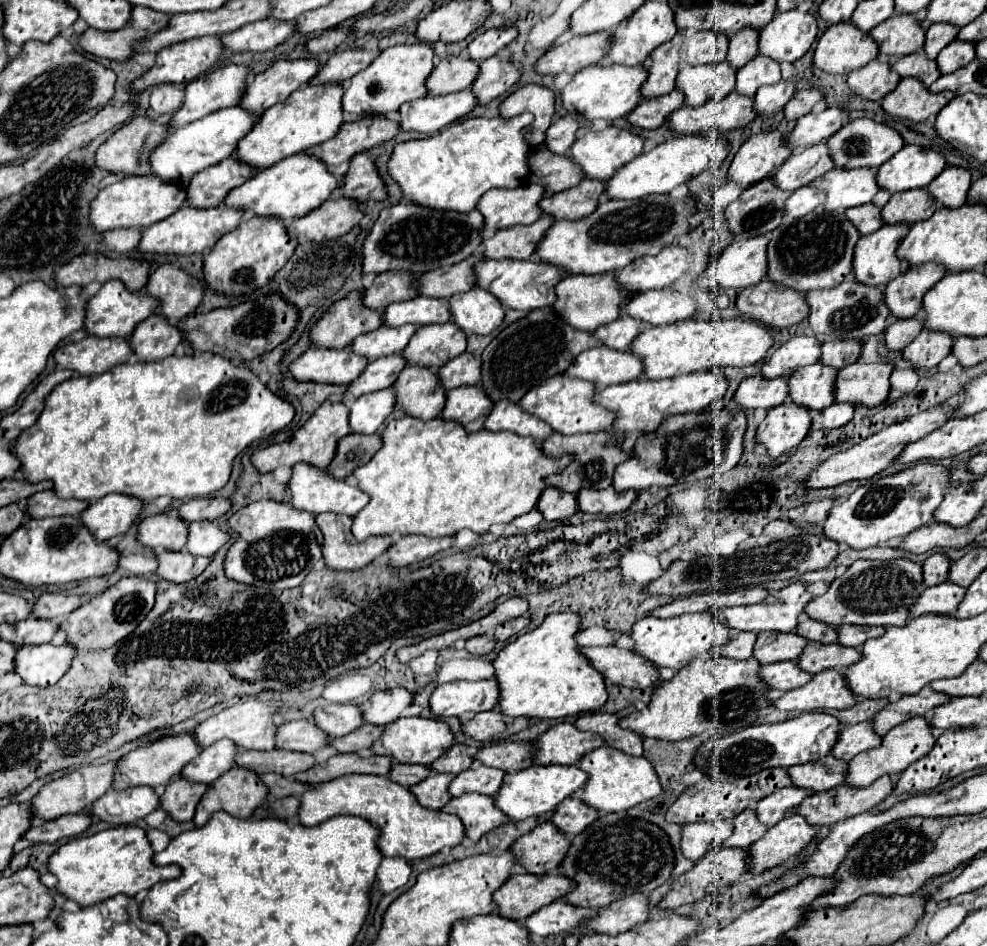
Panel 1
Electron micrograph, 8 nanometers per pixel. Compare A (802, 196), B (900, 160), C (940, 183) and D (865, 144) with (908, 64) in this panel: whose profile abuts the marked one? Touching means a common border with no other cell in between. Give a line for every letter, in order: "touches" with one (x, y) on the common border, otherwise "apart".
A: apart
B: apart
C: apart
D: apart

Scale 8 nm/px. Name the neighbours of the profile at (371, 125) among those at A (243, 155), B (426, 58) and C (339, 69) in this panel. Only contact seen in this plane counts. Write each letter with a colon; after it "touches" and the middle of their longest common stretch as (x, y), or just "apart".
A: touches (325, 140)
B: touches (372, 115)
C: apart

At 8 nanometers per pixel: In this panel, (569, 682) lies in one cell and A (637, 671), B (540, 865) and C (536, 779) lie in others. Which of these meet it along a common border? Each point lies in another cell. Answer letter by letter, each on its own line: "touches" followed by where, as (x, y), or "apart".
A: touches (593, 666)
B: apart
C: apart

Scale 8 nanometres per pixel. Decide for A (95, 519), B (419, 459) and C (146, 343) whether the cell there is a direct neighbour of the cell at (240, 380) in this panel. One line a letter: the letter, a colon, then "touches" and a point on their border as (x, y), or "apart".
A: touches (121, 495)
B: apart
C: touches (164, 357)

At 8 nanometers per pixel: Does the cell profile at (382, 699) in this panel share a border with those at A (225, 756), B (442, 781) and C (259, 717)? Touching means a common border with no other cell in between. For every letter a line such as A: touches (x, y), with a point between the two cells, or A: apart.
A: apart
B: apart
C: apart

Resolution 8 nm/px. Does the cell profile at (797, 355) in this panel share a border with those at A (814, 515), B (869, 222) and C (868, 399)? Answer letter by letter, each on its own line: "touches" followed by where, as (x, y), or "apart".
A: apart
B: apart
C: apart

